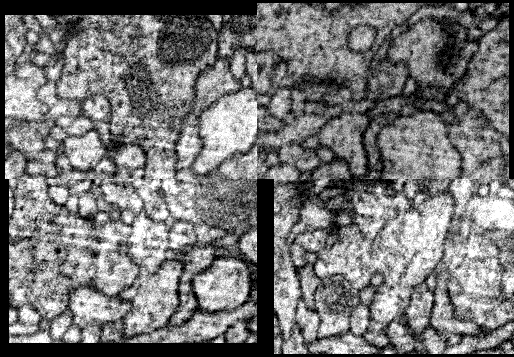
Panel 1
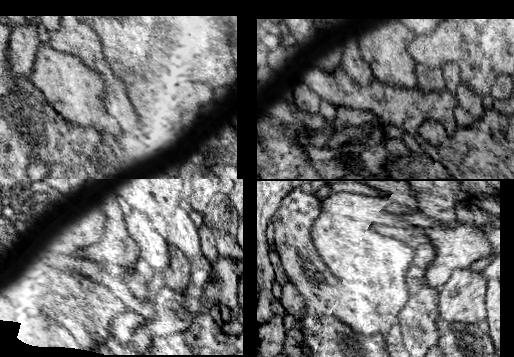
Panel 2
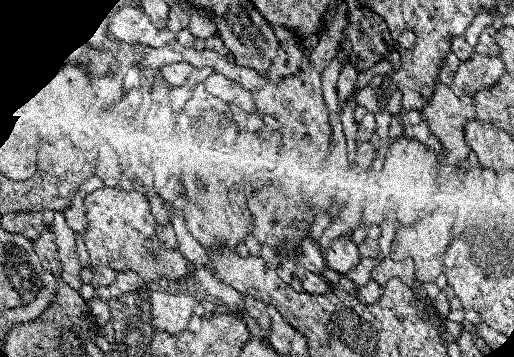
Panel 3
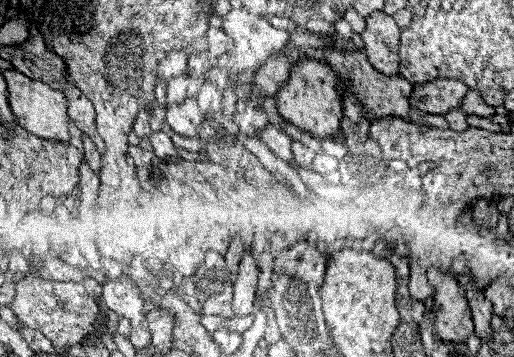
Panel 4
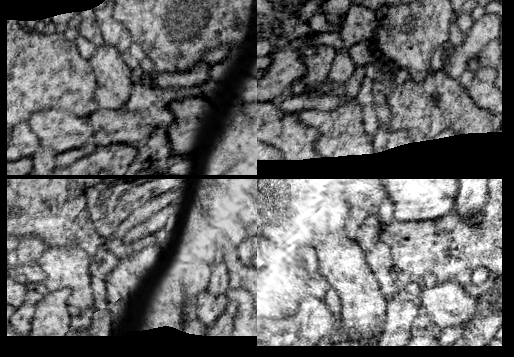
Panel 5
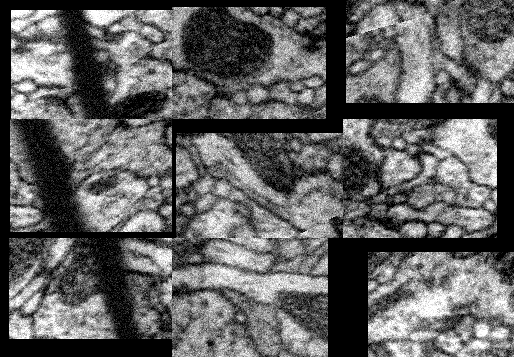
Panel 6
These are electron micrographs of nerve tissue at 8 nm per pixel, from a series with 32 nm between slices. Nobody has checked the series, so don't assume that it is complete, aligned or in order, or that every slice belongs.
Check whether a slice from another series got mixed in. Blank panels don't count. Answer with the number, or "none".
6

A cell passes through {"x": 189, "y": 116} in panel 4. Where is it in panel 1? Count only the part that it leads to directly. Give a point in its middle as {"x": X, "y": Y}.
{"x": 85, "y": 153}

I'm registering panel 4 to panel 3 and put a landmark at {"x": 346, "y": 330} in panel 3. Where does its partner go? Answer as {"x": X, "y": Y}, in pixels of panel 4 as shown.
{"x": 120, "y": 70}

